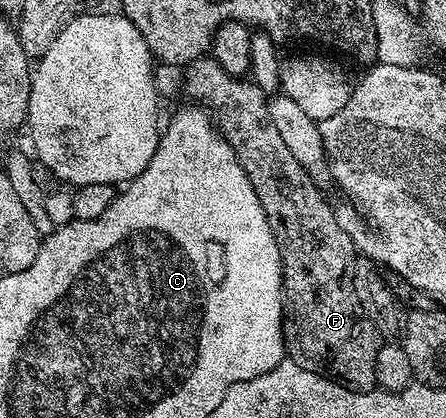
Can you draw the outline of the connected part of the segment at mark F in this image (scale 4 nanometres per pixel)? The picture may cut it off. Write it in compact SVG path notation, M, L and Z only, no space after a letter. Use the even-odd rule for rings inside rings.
M211 57L195 59L194 62L187 64L183 74L183 94L188 94L192 98L189 100L195 101L199 106L210 112L220 134L234 149L242 169L246 169L246 177L250 177L250 181L254 185L254 193L258 193L258 201L262 201L262 209L270 221L270 229L280 246L280 264L284 274L284 346L291 362L297 367L304 368L305 372L315 373L324 379L333 379L335 383L340 383L350 391L359 393L361 391L373 390L376 387L376 362L378 361L378 353L382 346L382 336L378 328L372 324L372 318L361 307L360 298L357 297L356 290L354 289L354 265L358 258L356 243L344 232L344 227L336 220L336 215L332 212L331 205L324 200L323 193L316 188L319 187L317 180L311 179L308 176L308 171L302 169L302 165L298 165L297 159L294 158L294 153L290 153L288 146L283 143L282 136L279 135L277 127L274 126L274 121L270 121L269 96L259 88L257 83L245 81L243 78L226 73L226 69L222 69L222 65L218 65L218 61Z

